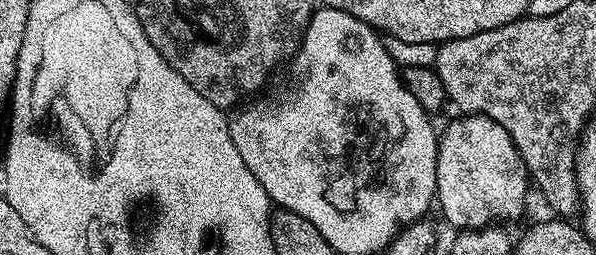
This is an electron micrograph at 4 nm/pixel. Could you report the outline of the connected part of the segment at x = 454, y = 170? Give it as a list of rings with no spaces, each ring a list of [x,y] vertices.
[[[470,113],[468,115],[457,115],[457,118],[450,123],[444,130],[439,133],[437,143],[437,195],[435,198],[436,204],[441,204],[441,213],[445,216],[445,221],[449,225],[454,225],[454,230],[464,231],[467,229],[486,229],[489,225],[498,223],[509,223],[512,217],[517,217],[525,209],[525,196],[531,193],[531,178],[525,169],[523,159],[519,155],[519,151],[515,147],[515,143],[511,139],[511,135],[507,135],[507,131],[503,131],[503,127],[499,123],[495,123],[495,119],[487,119],[481,113]]]

